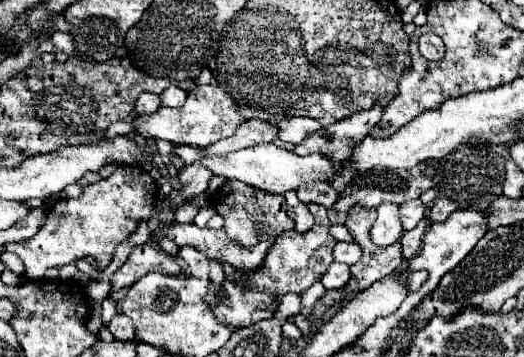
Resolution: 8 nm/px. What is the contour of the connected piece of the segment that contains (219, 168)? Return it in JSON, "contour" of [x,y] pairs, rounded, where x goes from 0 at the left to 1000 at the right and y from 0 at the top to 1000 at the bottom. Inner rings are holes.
{"contour":[[[338,403],[330,409],[330,431],[349,448],[349,459],[372,459],[384,454],[391,471],[406,482],[406,493],[426,493],[429,504],[460,504],[475,521],[498,527],[513,543],[544,543],[552,532],[567,532],[571,515],[586,515],[590,504],[632,504],[647,482],[632,482],[632,459],[613,431],[590,431],[590,437],[567,437],[563,426],[529,415],[525,403],[490,403],[479,415],[464,415],[452,426],[441,426],[437,437],[395,437],[387,431],[387,415],[361,409],[361,403]]]}

